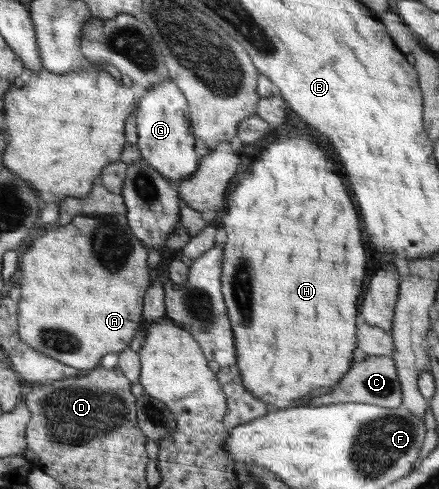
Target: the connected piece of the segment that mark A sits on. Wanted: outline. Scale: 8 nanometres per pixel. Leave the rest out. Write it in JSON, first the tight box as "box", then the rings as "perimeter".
{"box":[16,214,151,371],"perimeter":[[[126,214],[74,217],[71,223],[33,241],[19,257],[17,273],[21,275],[16,277],[25,285],[19,334],[33,349],[88,371],[99,367],[105,355],[131,347],[142,323],[144,297],[151,282],[147,248],[132,232]]]}

